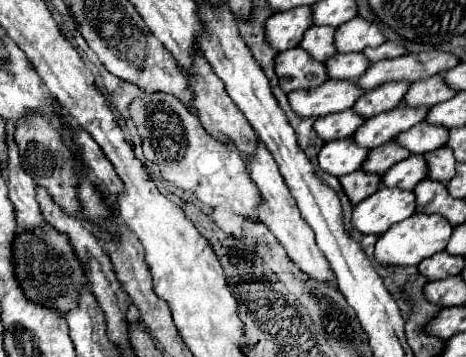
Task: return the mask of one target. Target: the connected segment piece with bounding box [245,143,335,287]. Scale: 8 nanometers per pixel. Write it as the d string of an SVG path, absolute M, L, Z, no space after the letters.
M257 145L257 153L253 157L247 157L247 169L249 169L249 175L251 179L255 181L255 185L259 187L261 191L261 207L259 207L259 219L269 227L269 231L277 237L277 241L285 247L289 259L311 279L315 281L323 281L331 287L335 287L335 273L333 269L329 267L327 259L323 257L321 249L317 247L315 243L315 235L313 235L313 229L305 223L305 219L301 217L299 213L299 207L295 205L295 199L291 197L281 173L279 173L279 167L275 165L275 159L271 157L271 153L265 149L265 145Z

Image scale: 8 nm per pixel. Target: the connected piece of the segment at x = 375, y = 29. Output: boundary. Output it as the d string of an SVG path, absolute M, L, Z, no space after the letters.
M355 17L341 27L337 27L335 33L335 47L341 53L351 53L351 51L363 51L365 47L379 47L385 43L385 35L381 33L377 23L371 23L363 17Z

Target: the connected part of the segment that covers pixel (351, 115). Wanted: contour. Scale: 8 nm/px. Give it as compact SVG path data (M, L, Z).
M347 109L347 111L329 113L325 117L319 117L315 121L315 131L325 141L335 141L335 139L351 137L363 123L365 123L363 117L359 117L353 109Z

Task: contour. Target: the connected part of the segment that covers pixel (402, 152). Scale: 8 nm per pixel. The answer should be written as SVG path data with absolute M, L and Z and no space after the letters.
M391 141L387 145L379 145L379 147L371 149L367 161L363 163L363 169L367 173L379 173L379 175L383 175L387 169L391 169L395 163L407 159L409 155L411 153L405 147L401 147L397 141Z

